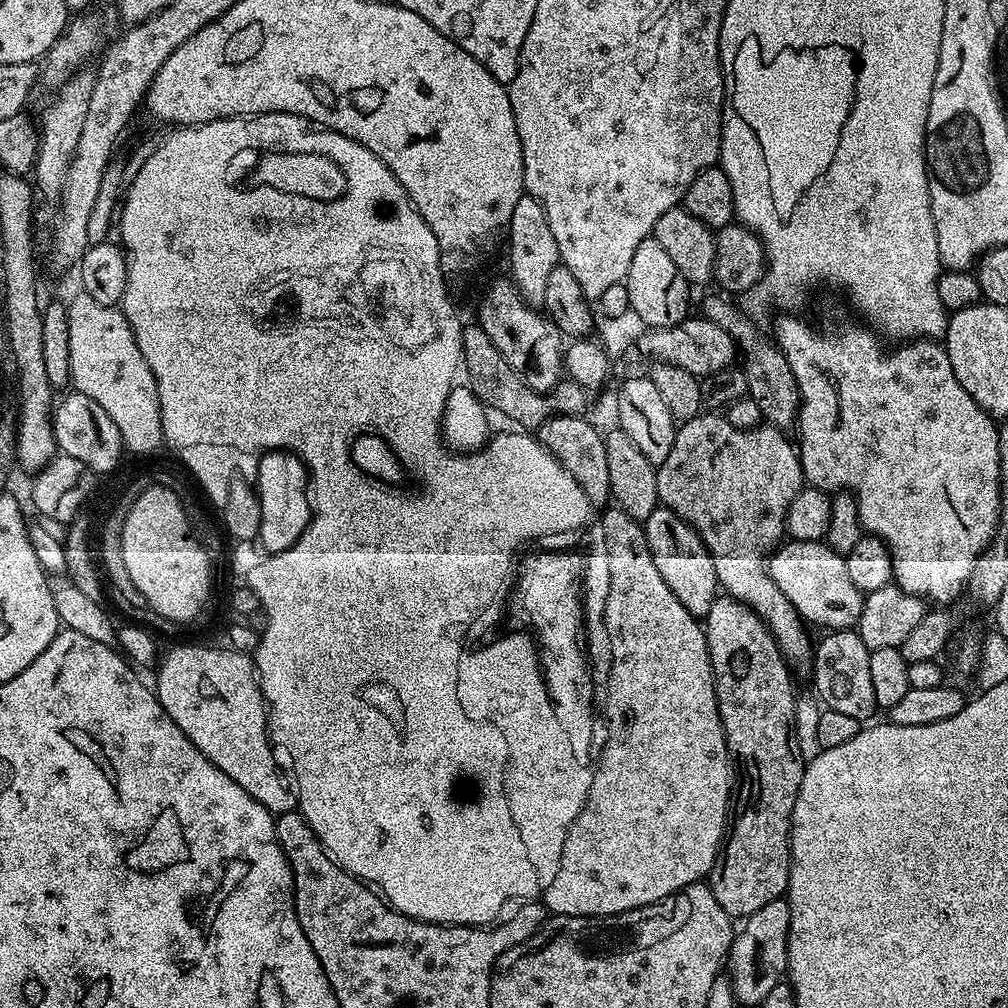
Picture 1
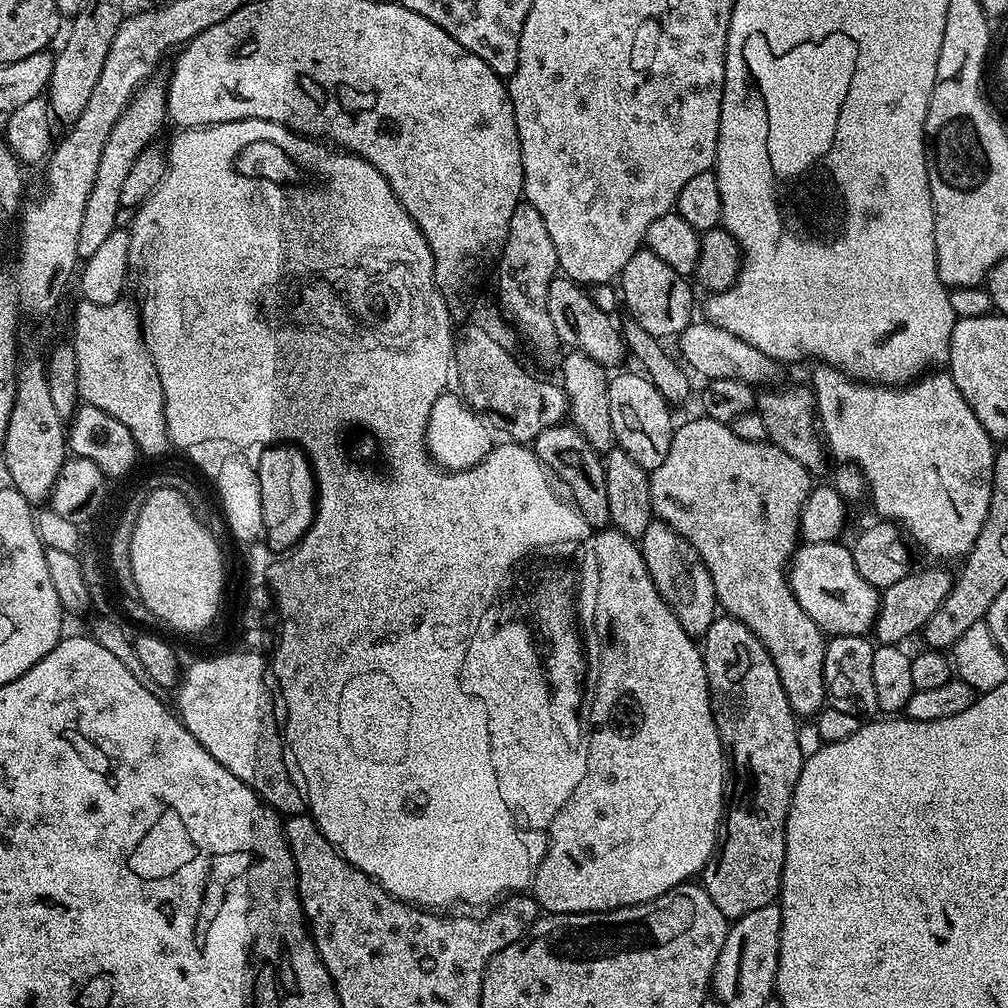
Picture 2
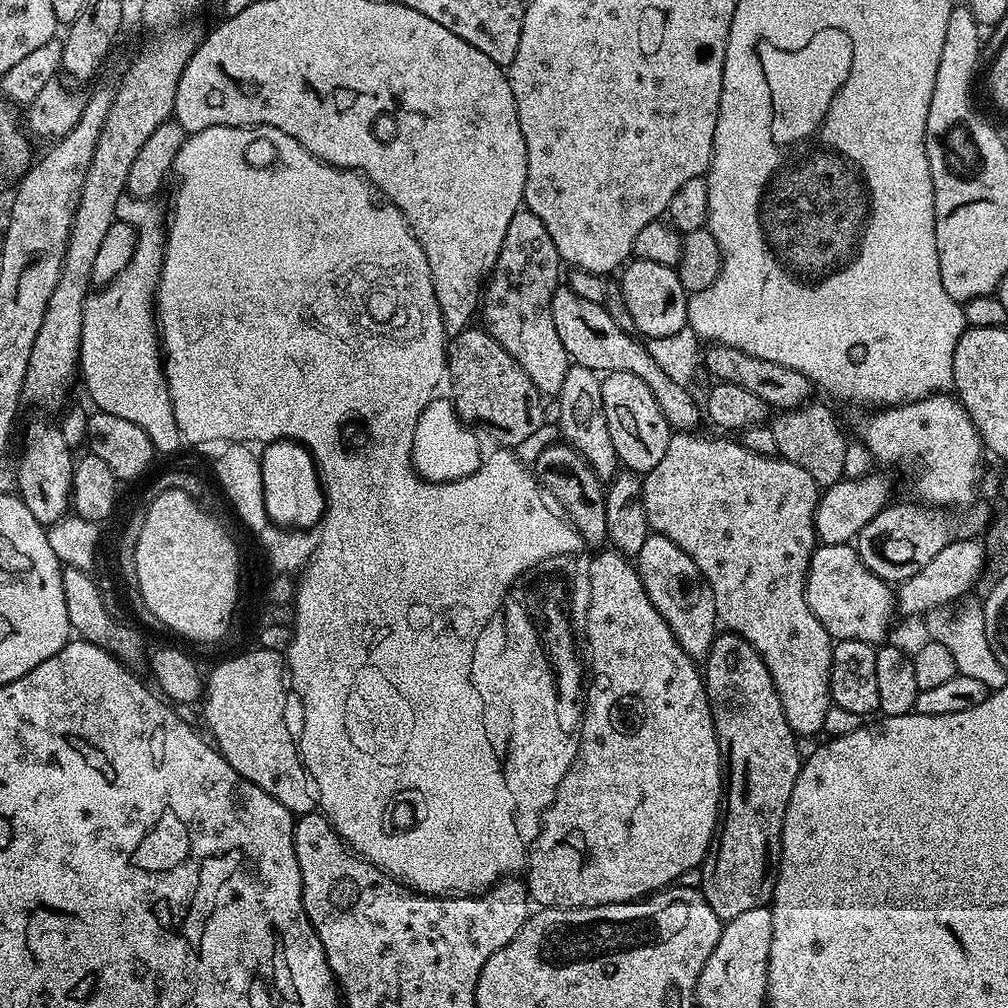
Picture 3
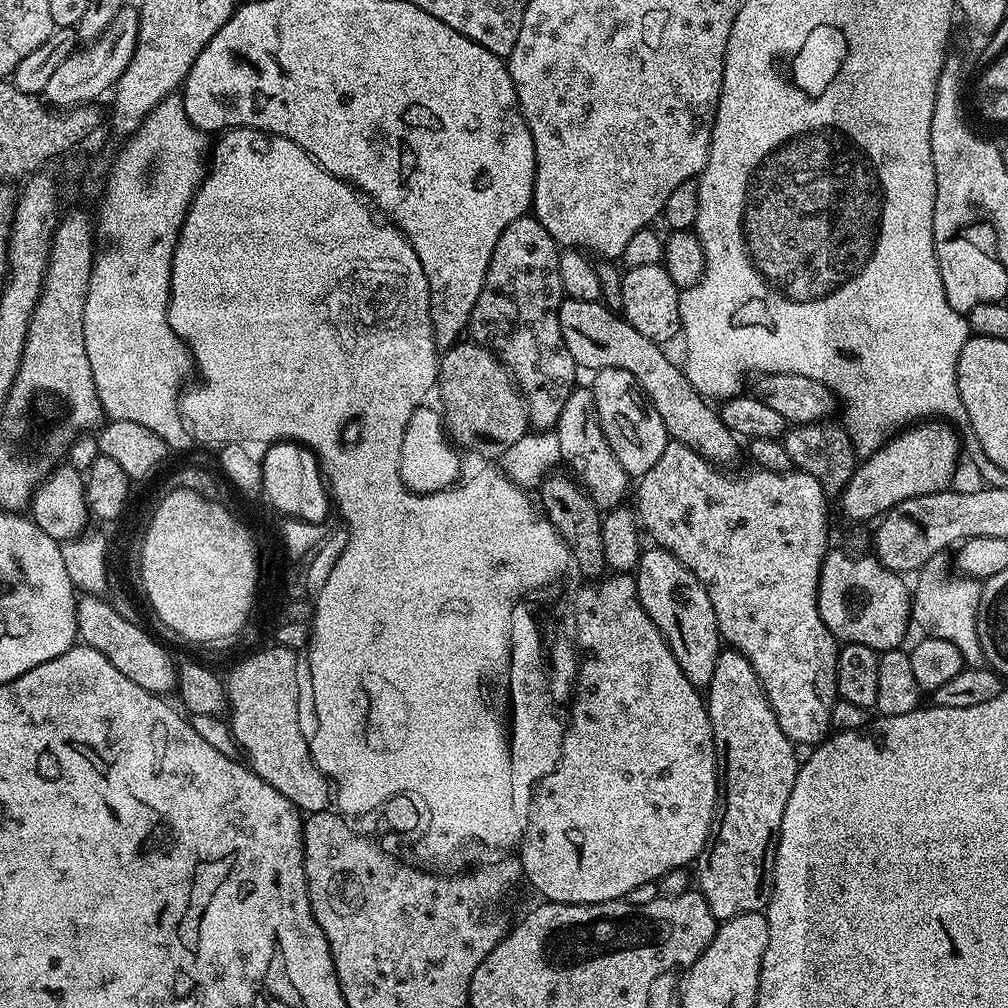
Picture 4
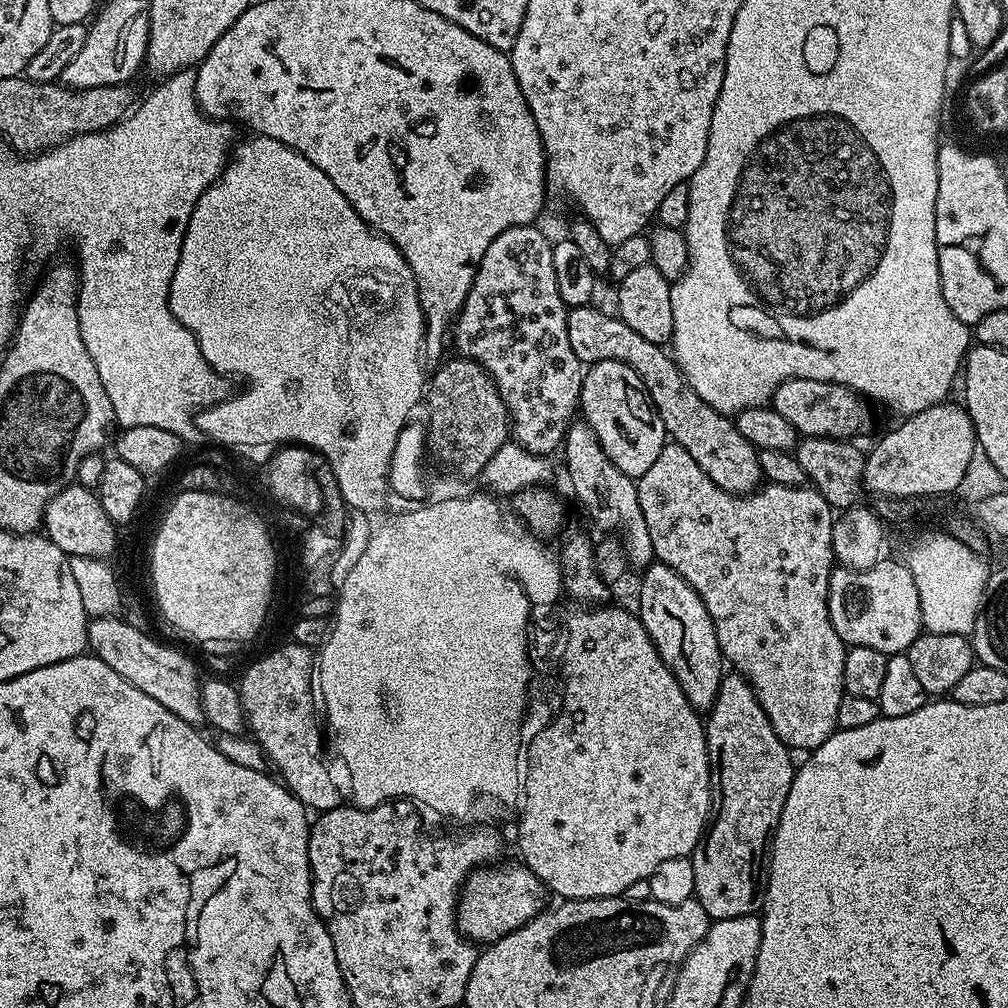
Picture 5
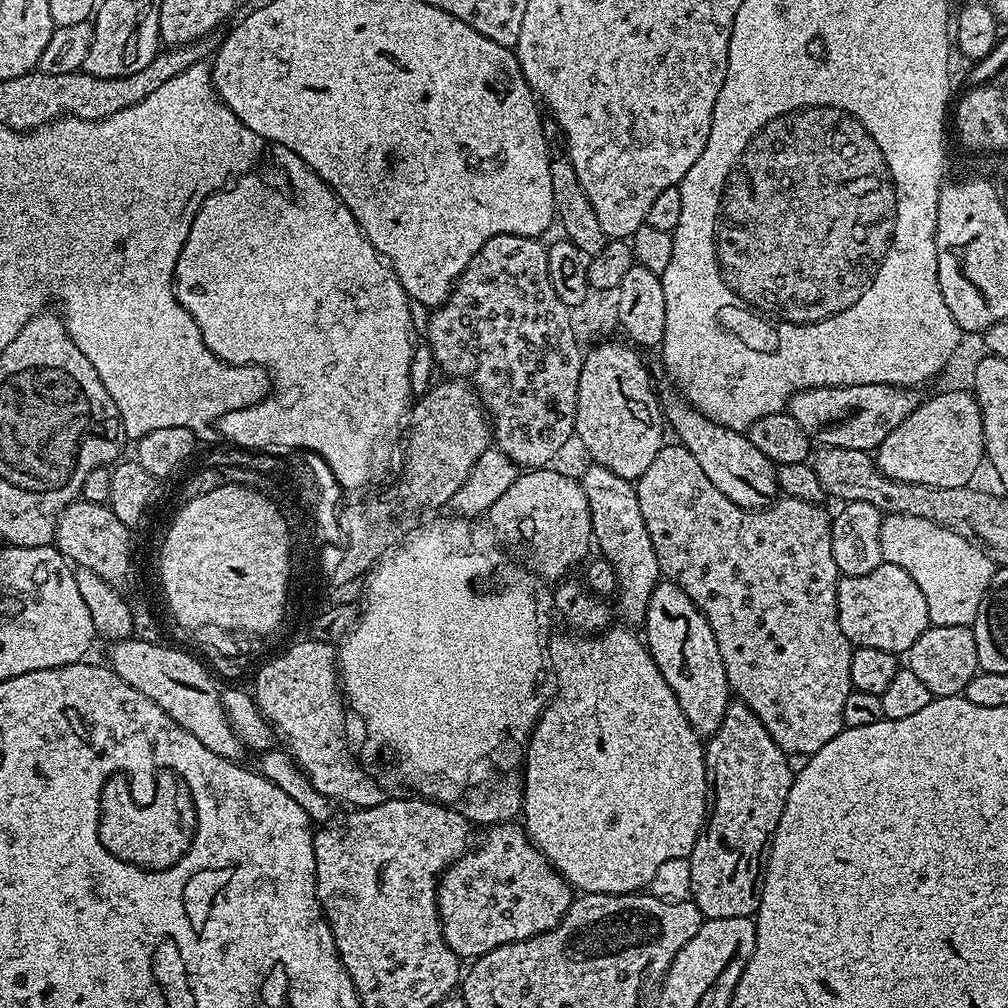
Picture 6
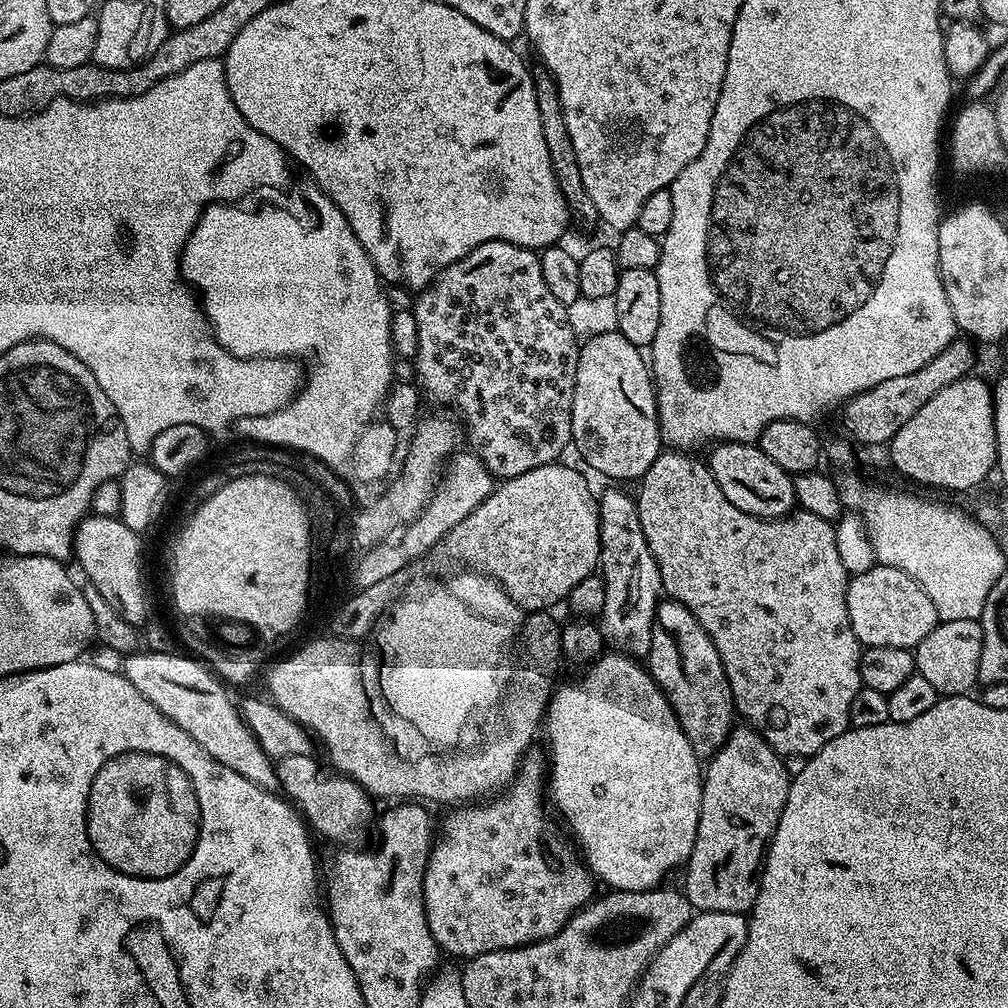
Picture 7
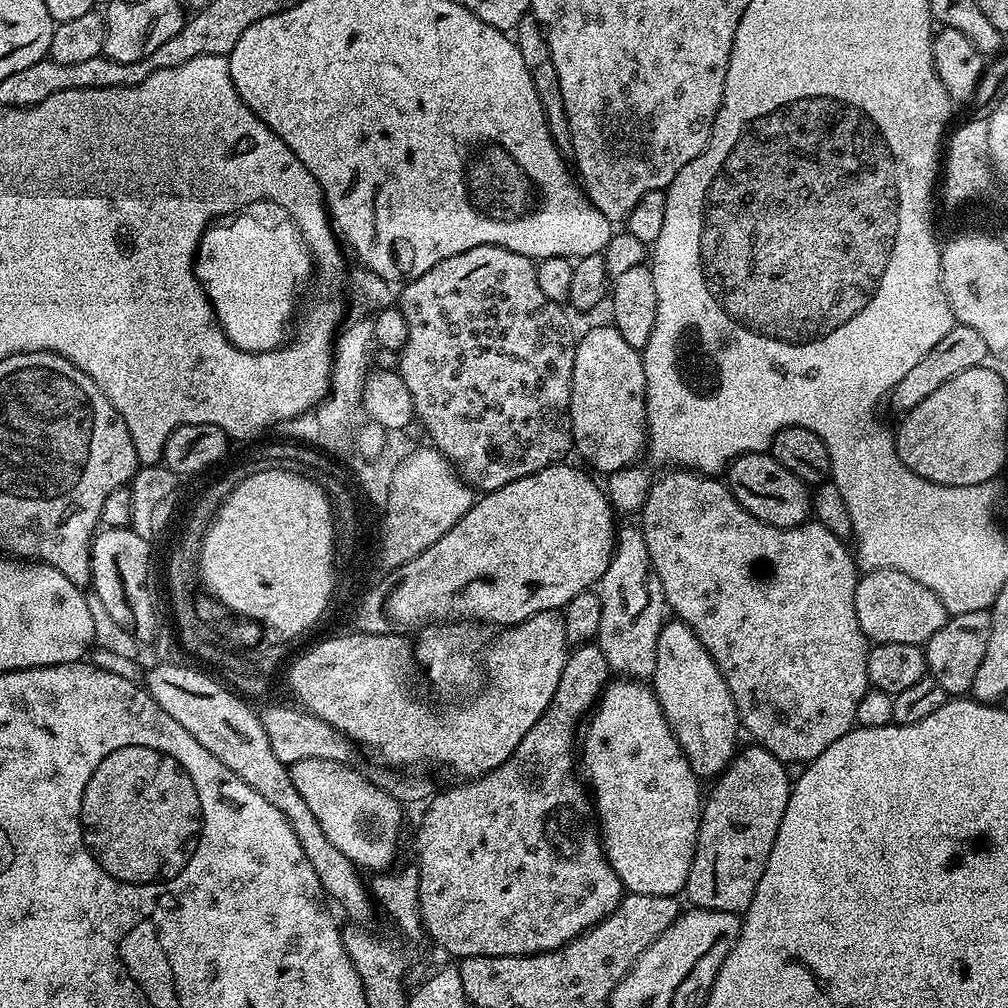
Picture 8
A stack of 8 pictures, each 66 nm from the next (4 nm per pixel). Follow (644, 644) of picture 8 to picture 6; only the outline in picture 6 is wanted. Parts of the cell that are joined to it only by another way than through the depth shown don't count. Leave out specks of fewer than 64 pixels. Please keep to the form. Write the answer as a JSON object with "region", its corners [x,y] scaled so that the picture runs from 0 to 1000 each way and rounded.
{"region":[[[584,459],[583,465],[577,471],[579,489],[585,502],[585,518],[590,543],[595,543],[594,551],[603,556],[611,566],[611,582],[613,586],[609,591],[609,603],[620,620],[635,621],[639,618],[639,610],[645,597],[645,589],[655,578],[655,563],[653,562],[653,550],[649,550],[649,538],[645,538],[645,530],[641,527],[641,518],[637,518],[637,506],[633,502],[633,490],[630,479],[621,474],[613,474],[609,466],[601,466],[601,462]]]}

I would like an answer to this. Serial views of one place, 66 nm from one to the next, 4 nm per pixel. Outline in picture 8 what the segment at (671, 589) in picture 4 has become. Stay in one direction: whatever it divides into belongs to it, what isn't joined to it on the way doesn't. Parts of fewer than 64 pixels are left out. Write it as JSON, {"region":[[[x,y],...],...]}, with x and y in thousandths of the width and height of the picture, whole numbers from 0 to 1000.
{"region":[[[673,613],[664,614],[653,629],[653,645],[645,682],[691,771],[713,770],[732,745],[730,701],[708,653],[704,653],[685,621]]]}

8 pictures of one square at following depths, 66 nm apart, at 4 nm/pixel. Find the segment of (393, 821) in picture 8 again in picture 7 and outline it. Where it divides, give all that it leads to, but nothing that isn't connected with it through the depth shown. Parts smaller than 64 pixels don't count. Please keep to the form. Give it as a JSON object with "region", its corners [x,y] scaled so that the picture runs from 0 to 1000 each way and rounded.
{"region":[[[288,748],[273,755],[277,781],[313,826],[314,824],[327,833],[339,835],[338,837],[354,836],[353,833],[369,812],[370,793],[348,771],[321,768],[312,751],[310,748]]]}

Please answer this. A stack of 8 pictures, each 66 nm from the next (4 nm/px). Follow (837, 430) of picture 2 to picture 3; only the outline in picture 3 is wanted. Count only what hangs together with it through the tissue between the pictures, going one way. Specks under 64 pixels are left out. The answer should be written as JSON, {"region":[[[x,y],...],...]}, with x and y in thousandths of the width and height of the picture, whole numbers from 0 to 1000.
{"region":[[[947,392],[918,393],[902,401],[878,403],[862,413],[865,414],[857,421],[855,439],[862,444],[866,457],[910,460],[913,465],[909,468],[909,488],[918,501],[960,502],[969,495],[972,459],[978,453],[978,445],[972,428]]]}

